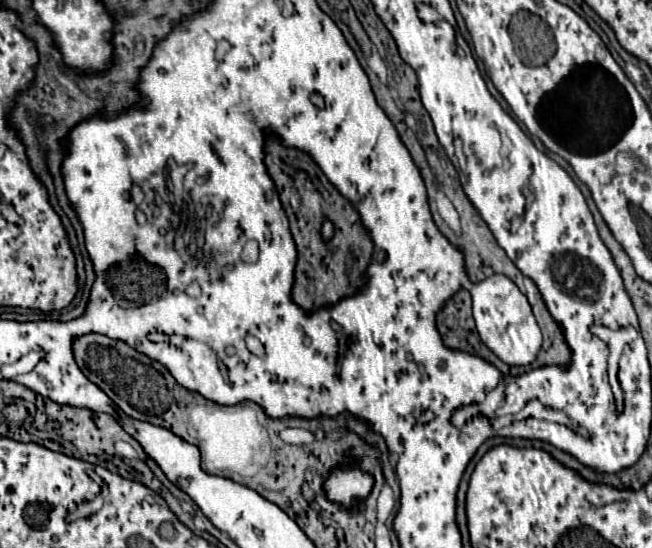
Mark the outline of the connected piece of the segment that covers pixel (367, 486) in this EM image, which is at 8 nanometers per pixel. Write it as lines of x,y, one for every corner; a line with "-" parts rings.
355,467
335,469
325,481
325,491
331,501
341,503
343,507
355,505
357,499
365,499
373,487
373,479

